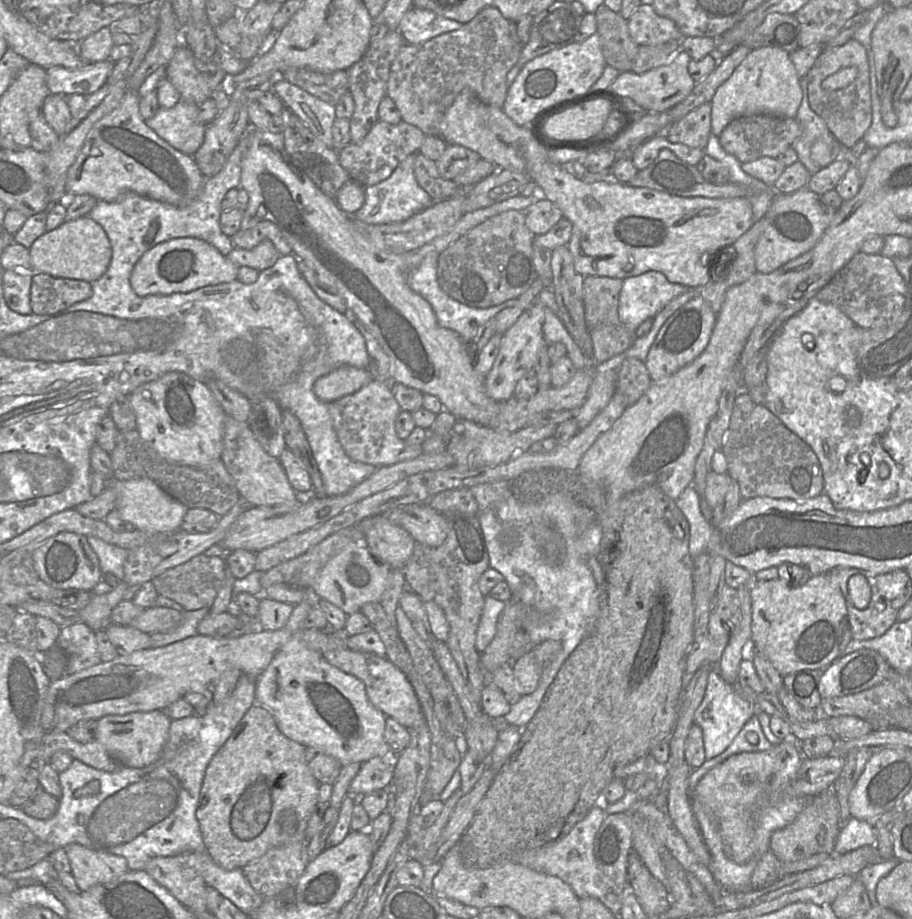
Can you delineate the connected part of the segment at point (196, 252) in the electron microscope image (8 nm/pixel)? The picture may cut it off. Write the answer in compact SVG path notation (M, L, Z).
M185 237L159 243L148 250L135 264L130 284L140 297L188 293L199 288L237 279L239 267L233 264L217 248L203 240Z

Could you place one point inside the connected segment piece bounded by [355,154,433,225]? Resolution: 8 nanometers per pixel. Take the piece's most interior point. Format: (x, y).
(395, 199)

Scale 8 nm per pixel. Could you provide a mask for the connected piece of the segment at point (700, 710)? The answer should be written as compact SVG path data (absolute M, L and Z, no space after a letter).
M711 669L707 676L705 693L697 707L693 723L699 725L703 732L705 758L712 759L724 752L743 728L744 724L753 716L760 714L744 697L736 692L734 686L726 683L717 669Z

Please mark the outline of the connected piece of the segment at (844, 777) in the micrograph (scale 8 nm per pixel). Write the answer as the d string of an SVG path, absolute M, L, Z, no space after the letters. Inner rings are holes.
M866 749L852 750L846 756L842 771L832 786L840 804L841 824L851 817L848 802L849 794L863 773L867 761L873 754Z

